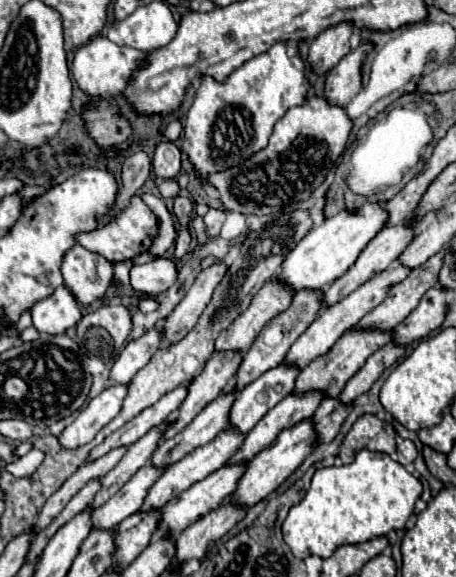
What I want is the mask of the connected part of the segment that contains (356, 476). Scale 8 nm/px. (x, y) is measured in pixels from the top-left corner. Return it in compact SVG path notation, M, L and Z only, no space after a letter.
M362 449L350 465L316 469L304 499L288 511L282 523L284 541L298 559L310 555L326 559L342 545L364 543L392 529L404 529L420 495L422 483L398 461L386 453Z

